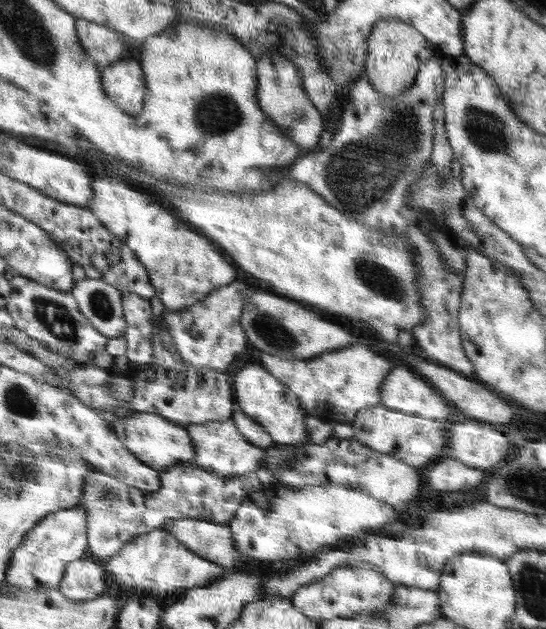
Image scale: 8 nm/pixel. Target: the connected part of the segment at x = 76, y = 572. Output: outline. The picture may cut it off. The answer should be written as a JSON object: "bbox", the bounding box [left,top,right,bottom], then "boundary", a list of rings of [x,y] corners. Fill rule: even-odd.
{"bbox":[57,555,110,601],"boundary":[[[87,555],[70,562],[57,588],[73,601],[94,600],[109,593],[110,579],[110,573],[103,563]]]}

